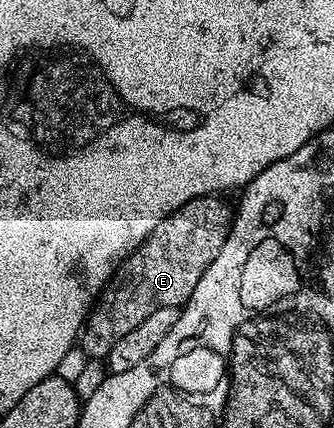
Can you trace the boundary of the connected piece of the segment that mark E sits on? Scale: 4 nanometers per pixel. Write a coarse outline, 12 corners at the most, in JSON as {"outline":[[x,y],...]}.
{"outline":[[186,202],[122,261],[80,329],[103,361],[154,310],[184,307],[234,208]]}

